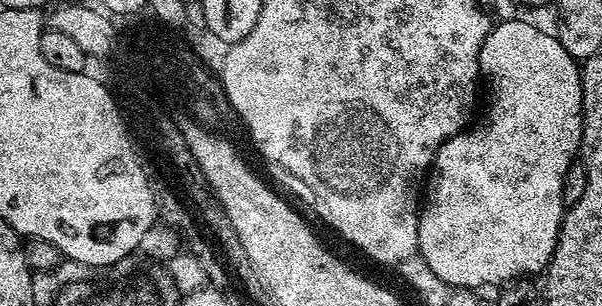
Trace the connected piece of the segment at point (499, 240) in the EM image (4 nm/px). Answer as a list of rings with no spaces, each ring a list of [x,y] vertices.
[[[505,20],[490,29],[479,54],[479,66],[483,84],[489,87],[489,109],[481,120],[481,125],[470,127],[466,132],[447,138],[439,146],[433,167],[427,176],[427,187],[423,192],[423,203],[417,217],[417,250],[427,266],[450,289],[487,288],[490,286],[505,286],[522,278],[533,278],[536,274],[544,273],[549,259],[557,245],[557,235],[561,232],[561,218],[567,205],[561,200],[561,191],[567,170],[578,159],[581,150],[581,70],[578,61],[573,59],[567,50],[557,40],[556,35],[547,34],[539,27],[525,20]]]

